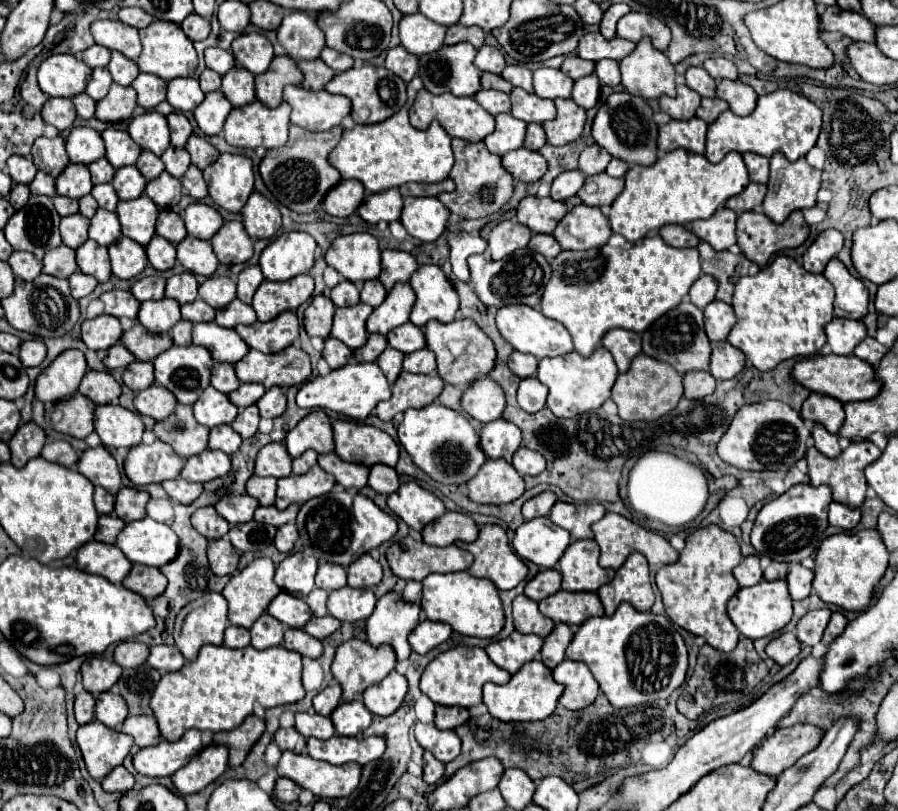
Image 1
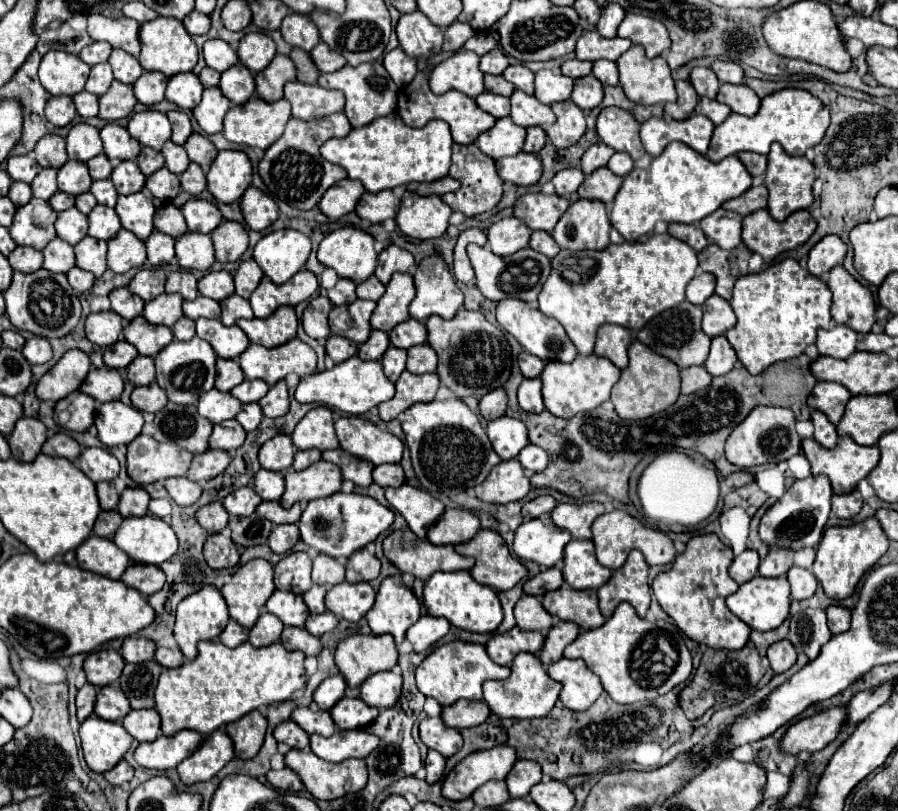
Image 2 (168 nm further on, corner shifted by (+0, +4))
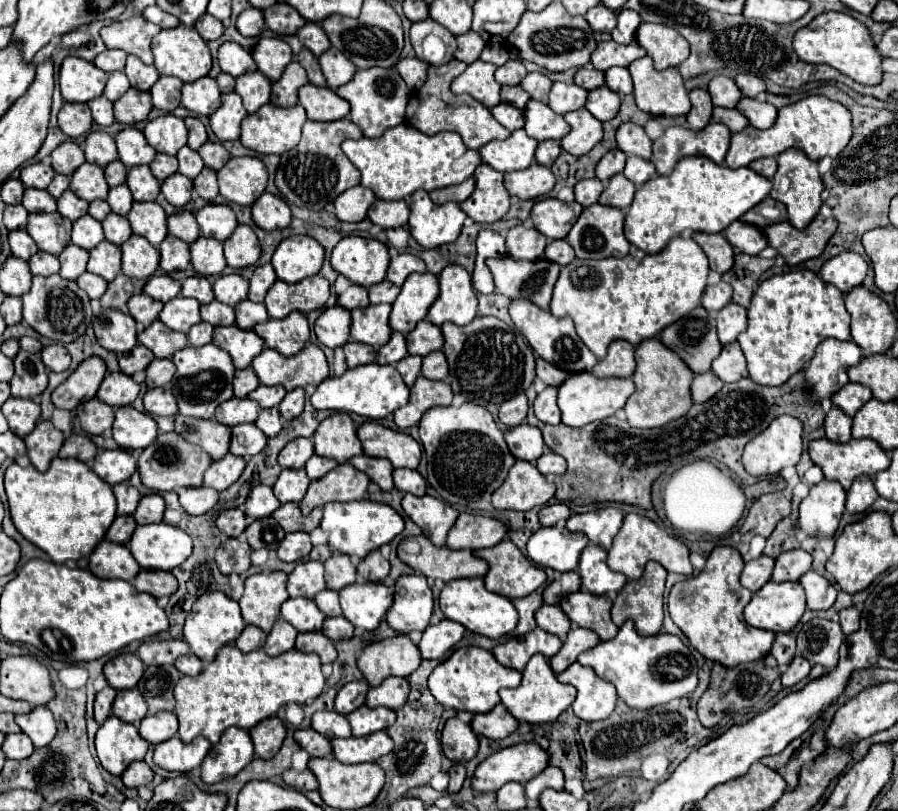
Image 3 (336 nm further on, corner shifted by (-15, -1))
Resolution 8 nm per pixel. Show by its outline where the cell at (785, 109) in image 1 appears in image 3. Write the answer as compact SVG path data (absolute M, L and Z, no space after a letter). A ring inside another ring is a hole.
M811 95L793 105L779 109L779 117L775 125L769 127L767 131L757 131L755 127L749 125L741 133L735 133L731 137L731 147L727 151L725 163L731 169L739 169L761 157L777 157L779 153L791 147L803 149L807 157L811 157L813 161L819 161L823 157L835 159L847 147L851 137L853 137L851 113L837 101L831 101L823 95Z

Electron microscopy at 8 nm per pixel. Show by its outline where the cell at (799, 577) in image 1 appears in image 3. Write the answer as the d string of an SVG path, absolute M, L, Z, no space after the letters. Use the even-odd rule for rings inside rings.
M807 571L799 579L799 583L803 585L803 589L807 593L807 609L825 611L825 609L833 607L833 603L837 599L837 589L827 577L823 577L815 571Z

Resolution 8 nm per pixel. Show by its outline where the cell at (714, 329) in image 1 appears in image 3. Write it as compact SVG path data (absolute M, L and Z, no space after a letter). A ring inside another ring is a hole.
M729 303L717 313L717 335L723 345L733 343L737 335L743 333L745 329L747 329L747 309L745 307L737 303Z

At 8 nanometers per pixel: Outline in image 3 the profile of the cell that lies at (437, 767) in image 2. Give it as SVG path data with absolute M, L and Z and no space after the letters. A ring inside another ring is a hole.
M457 763L457 765L453 765L453 767L451 767L449 775L451 775L451 781L449 781L449 789L447 789L447 793L449 793L449 795L459 793L459 791L461 791L461 787L463 787L463 781L465 781L465 777L467 777L465 767Z

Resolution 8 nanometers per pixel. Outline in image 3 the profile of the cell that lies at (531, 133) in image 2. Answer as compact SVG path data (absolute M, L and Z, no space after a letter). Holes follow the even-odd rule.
M543 141L543 143L539 143L539 147L537 147L535 159L537 159L539 165L551 167L551 165L555 163L555 159L559 157L559 153L561 153L559 141Z

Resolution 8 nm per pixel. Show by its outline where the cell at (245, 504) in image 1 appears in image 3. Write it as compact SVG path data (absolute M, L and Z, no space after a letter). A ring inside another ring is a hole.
M255 485L243 505L243 511L249 519L263 519L273 515L281 507L279 499L273 495L273 489L269 485Z

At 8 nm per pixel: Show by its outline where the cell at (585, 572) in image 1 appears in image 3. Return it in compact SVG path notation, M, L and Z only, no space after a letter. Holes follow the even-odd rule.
M587 545L587 549L583 549L577 571L583 587L595 595L613 595L627 583L625 575L607 567L607 551L597 545Z

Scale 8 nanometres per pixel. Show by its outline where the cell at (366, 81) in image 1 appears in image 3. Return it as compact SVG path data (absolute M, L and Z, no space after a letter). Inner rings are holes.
M383 67L359 69L347 85L337 89L337 95L349 101L351 105L349 119L363 131L365 137L381 137L387 129L405 121L409 89L405 81L399 77L399 73L395 73L393 67L391 69L383 69Z

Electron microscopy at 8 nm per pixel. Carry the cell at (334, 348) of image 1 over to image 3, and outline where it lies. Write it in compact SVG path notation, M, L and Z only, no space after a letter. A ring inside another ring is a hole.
M349 341L343 345L345 357L347 357L347 365L349 367L359 367L359 365L369 365L375 361L377 351L371 345L365 343L357 343L357 341Z

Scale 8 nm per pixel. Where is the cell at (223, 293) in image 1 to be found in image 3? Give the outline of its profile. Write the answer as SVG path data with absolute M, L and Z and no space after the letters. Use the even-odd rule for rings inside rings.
M237 273L221 275L213 283L215 299L221 301L221 303L227 303L231 307L235 307L239 301L247 299L247 289L249 289L249 283L241 275L237 275Z

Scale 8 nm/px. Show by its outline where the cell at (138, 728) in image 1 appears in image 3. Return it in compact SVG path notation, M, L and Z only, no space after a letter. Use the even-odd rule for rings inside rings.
M169 711L147 715L139 725L139 735L153 745L167 741L167 737L173 737L175 733L177 733L177 717L175 713Z

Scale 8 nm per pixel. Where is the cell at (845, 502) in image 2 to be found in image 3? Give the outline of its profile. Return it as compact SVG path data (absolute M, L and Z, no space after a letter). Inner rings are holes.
M859 475L851 489L847 491L847 511L849 513L861 513L865 511L879 495L875 493L873 479L869 475Z

